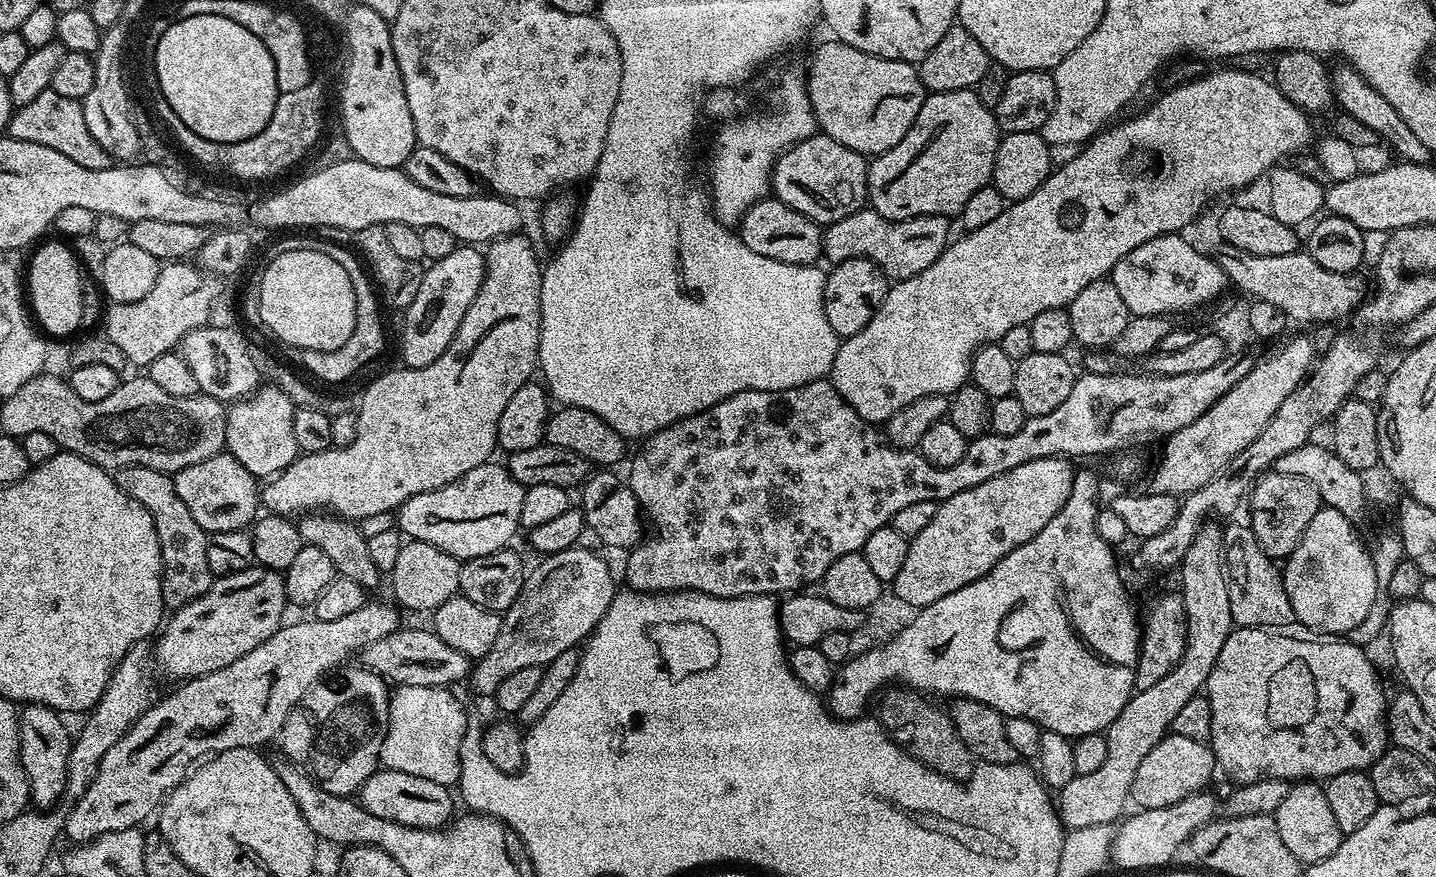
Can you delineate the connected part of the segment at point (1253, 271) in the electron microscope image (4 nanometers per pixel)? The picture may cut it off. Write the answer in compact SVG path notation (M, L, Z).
M1221 243L1220 249L1214 252L1214 258L1218 266L1228 275L1229 285L1234 289L1241 288L1252 300L1265 300L1273 306L1278 306L1287 314L1289 321L1296 322L1301 320L1307 326L1318 324L1331 324L1338 320L1351 317L1365 303L1366 291L1364 292L1364 280L1360 274L1332 273L1330 270L1323 269L1307 251L1297 250L1290 254L1246 254L1238 252L1232 244Z

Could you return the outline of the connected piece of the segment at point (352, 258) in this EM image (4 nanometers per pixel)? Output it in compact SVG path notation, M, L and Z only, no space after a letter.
M332 240L319 241L318 246L322 254L334 258L346 274L350 274L350 286L354 286L354 298L356 299L356 321L354 322L354 334L350 334L350 342L333 352L315 352L314 350L303 350L302 358L304 364L320 380L328 384L340 384L348 380L359 368L364 368L384 348L384 324L380 321L381 301L378 299L377 289L362 263L361 257L351 247L343 248Z

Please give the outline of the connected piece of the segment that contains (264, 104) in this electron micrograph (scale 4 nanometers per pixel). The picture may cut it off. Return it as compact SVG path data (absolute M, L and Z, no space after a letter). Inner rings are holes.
M211 16L202 22L170 26L156 46L155 58L154 71L166 102L174 105L174 110L180 112L182 122L186 122L194 134L234 142L240 140L240 136L252 136L252 132L256 132L256 128L260 128L260 124L270 120L270 114L274 114L278 95L274 58L270 58L270 50L260 48L260 44L256 44L244 28L236 28L236 24L228 24L228 20L216 20L216 16Z

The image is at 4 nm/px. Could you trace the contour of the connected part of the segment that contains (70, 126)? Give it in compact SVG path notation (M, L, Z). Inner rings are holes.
M51 90L38 94L38 98L26 102L26 106L16 108L8 119L6 132L22 142L38 142L38 146L50 146L50 150L66 154L66 158L78 162L78 166L86 166L86 170L102 170L110 164L106 150L94 142L94 134L90 134L90 129L86 127L81 101L62 98L62 94Z

